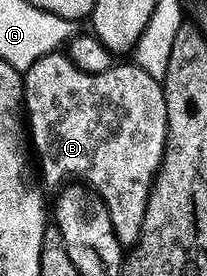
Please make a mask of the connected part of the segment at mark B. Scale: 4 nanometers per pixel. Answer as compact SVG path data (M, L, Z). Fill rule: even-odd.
M56 52L45 56L41 60L37 60L37 64L33 64L33 68L29 68L23 74L23 105L25 107L25 118L29 123L29 142L37 155L37 166L41 171L42 181L48 187L50 187L49 185L60 185L59 187L62 187L64 185L62 182L66 178L80 178L83 181L80 183L86 184L90 189L94 190L109 208L109 216L113 220L115 234L125 248L134 247L143 231L145 212L149 208L149 200L151 198L151 189L155 187L155 178L159 175L159 165L163 162L163 153L167 147L167 128L169 126L169 108L165 104L165 92L163 91L162 81L149 76L149 72L145 72L138 64L130 65L121 66L119 64L104 74L90 75L89 72L83 72L77 64L71 62L66 53Z

